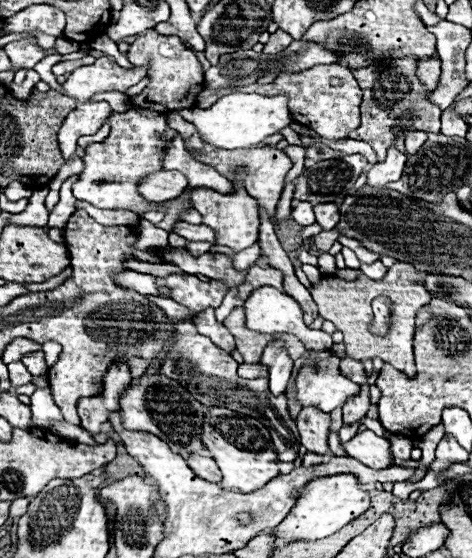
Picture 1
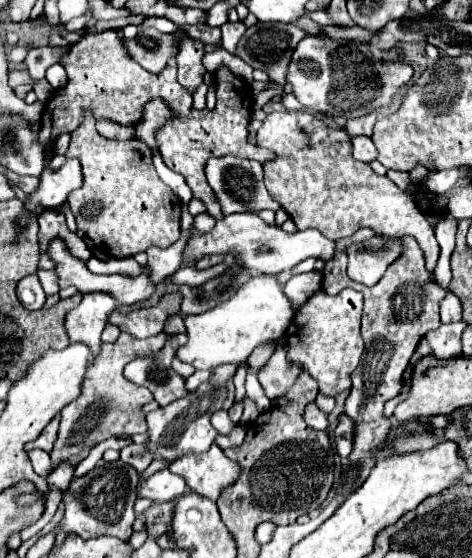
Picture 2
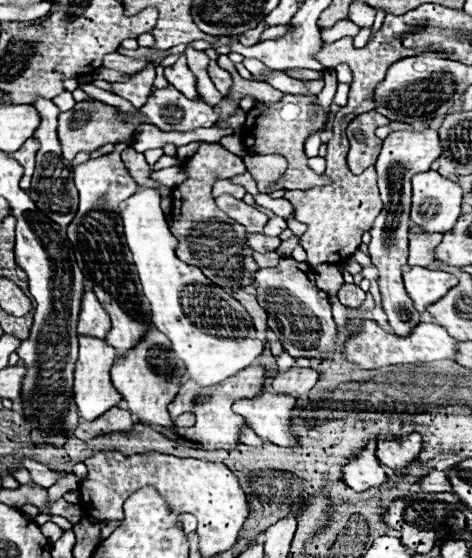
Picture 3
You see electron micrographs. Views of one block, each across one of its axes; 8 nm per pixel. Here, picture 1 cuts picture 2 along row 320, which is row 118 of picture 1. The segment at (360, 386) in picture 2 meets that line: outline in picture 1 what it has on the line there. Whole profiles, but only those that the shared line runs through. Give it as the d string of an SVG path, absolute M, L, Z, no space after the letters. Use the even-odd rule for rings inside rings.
M402 58L402 60L394 60L394 64L378 64L370 68L352 70L364 96L360 106L362 124L350 134L350 138L368 142L378 154L380 162L386 158L386 150L392 146L404 152L406 132L412 130L440 132L440 110L438 106L428 102L430 92L426 92L416 78L416 64L418 60L414 58Z

